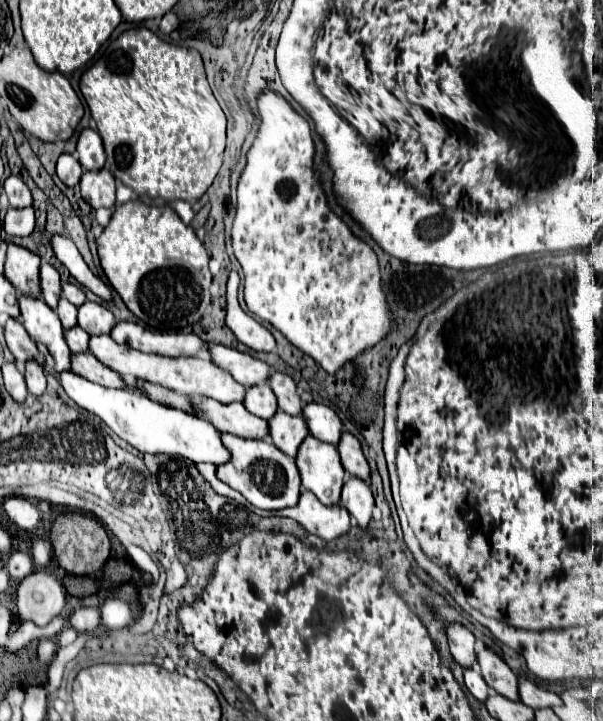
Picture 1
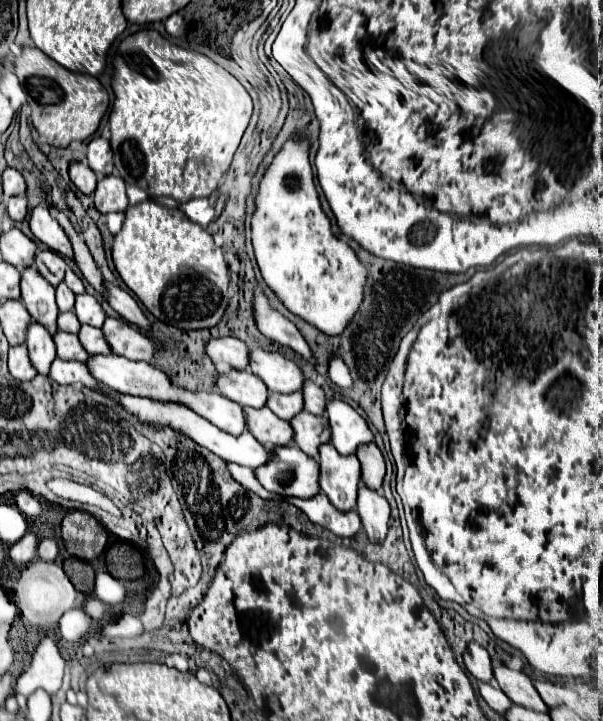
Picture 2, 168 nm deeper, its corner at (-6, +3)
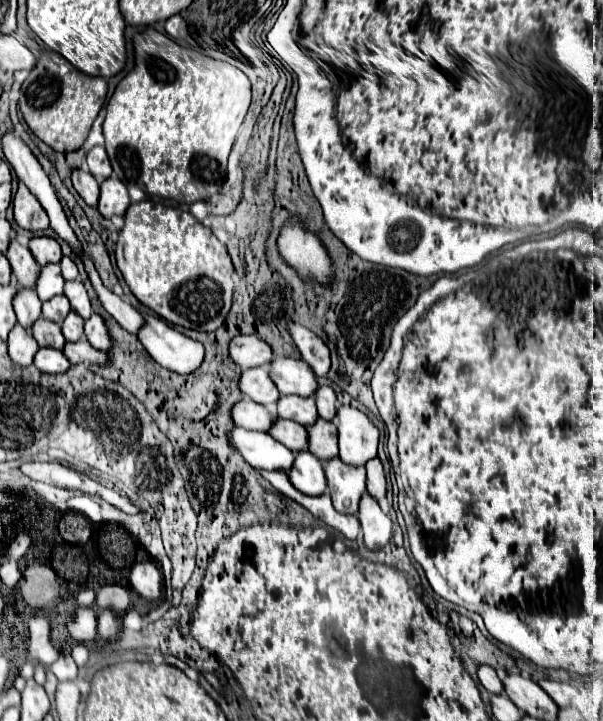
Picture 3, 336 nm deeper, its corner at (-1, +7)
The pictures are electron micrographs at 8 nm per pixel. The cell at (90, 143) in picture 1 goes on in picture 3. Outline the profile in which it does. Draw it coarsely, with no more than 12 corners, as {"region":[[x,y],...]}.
{"region":[[94,146],[86,162],[98,182],[112,174],[104,146]]}

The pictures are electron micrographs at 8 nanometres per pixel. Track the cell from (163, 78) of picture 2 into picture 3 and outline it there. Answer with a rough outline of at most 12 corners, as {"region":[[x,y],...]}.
{"region":[[146,28],[104,120],[124,184],[218,192],[236,66]]}

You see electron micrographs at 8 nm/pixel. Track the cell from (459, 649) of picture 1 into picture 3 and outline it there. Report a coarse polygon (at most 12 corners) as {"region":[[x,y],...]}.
{"region":[[478,666],[478,680],[488,692],[504,690],[492,666]]}

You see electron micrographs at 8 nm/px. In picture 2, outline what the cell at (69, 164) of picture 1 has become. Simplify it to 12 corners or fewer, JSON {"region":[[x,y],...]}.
{"region":[[73,162],[71,182],[83,194],[93,194],[97,176],[87,164]]}

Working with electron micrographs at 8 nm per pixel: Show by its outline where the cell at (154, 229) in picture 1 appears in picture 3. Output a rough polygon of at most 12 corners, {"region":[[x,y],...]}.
{"region":[[130,204],[116,264],[160,318],[212,332],[226,246],[190,212]]}

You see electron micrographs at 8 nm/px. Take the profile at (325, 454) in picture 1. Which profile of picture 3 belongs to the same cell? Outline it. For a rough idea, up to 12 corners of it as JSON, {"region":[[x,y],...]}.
{"region":[[324,464],[328,494],[342,514],[356,514],[366,490],[364,466]]}

